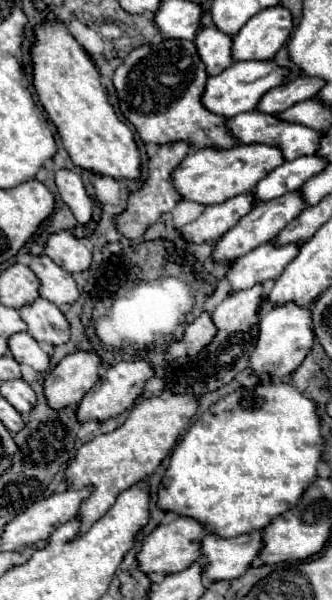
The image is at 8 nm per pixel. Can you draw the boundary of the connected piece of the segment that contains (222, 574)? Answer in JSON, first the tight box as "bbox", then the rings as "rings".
{"bbox":[201,530,261,582],"rings":[[[261,530],[253,534],[241,534],[235,538],[217,538],[215,534],[207,534],[201,540],[201,556],[203,556],[203,576],[209,582],[231,580],[243,576],[249,564],[261,550]]]}

